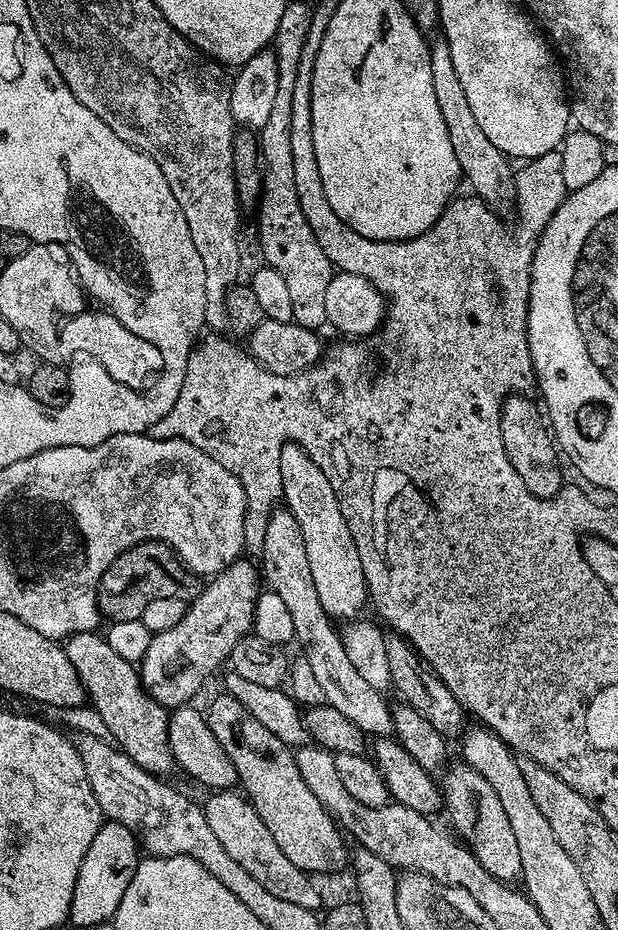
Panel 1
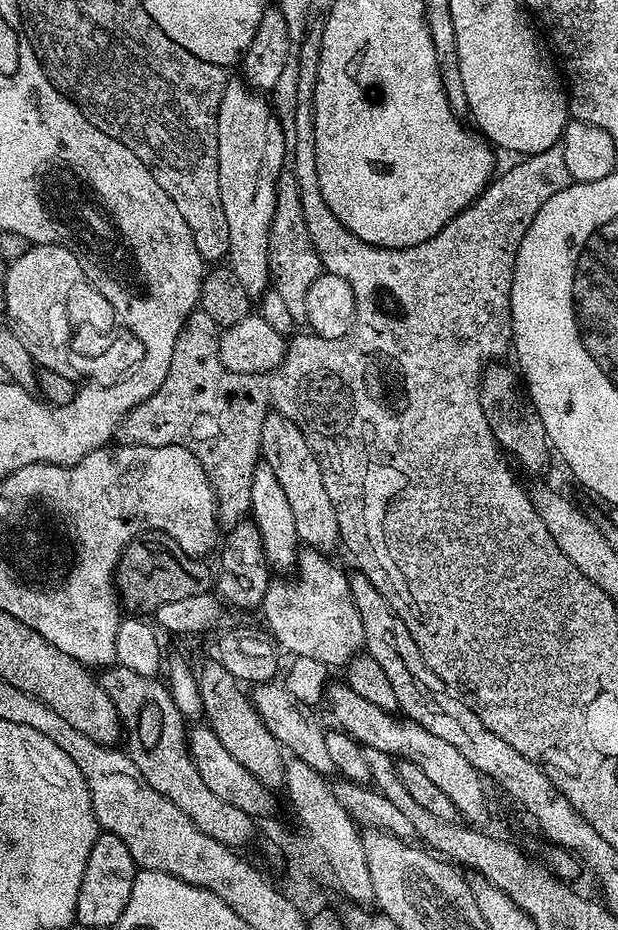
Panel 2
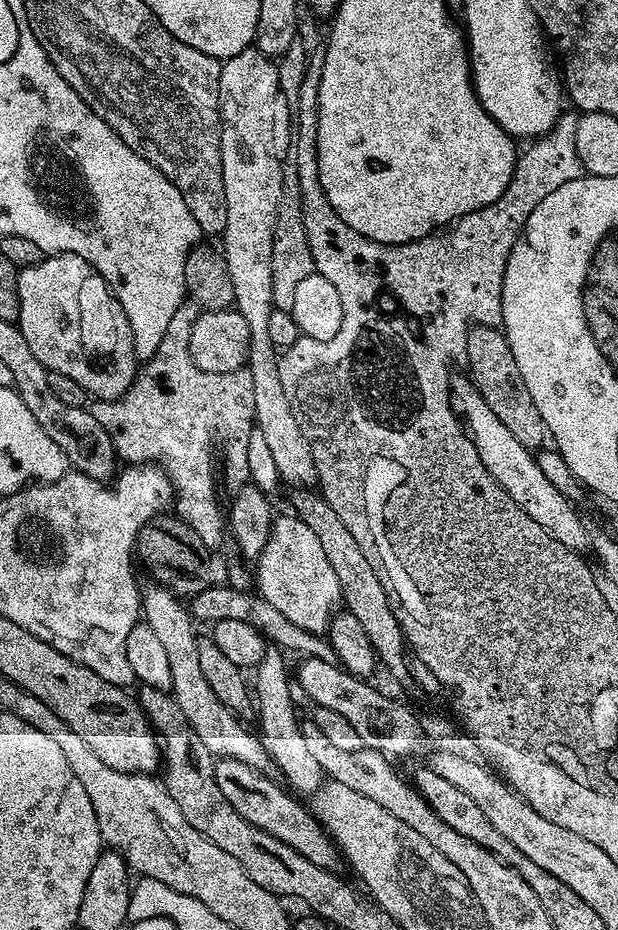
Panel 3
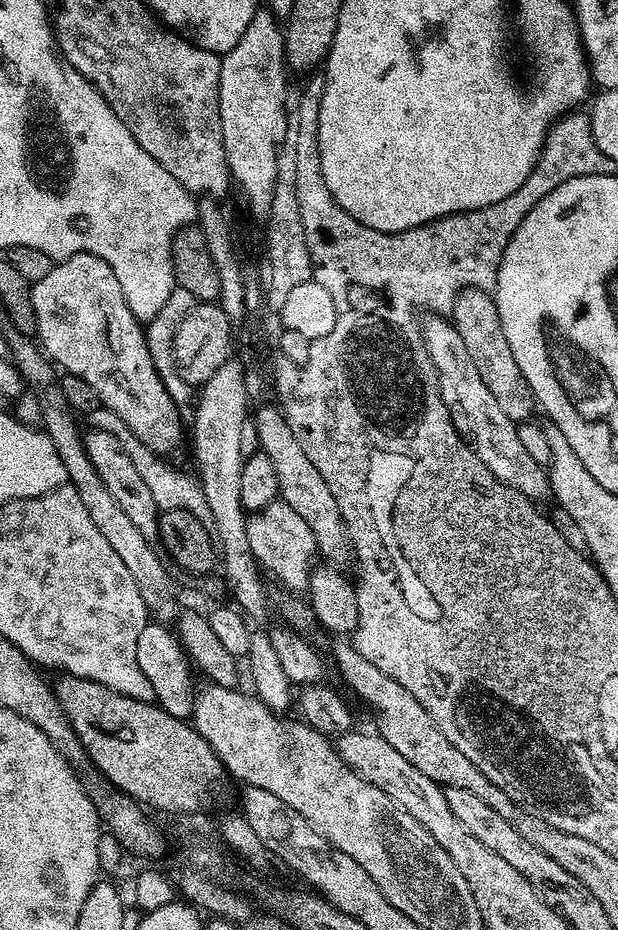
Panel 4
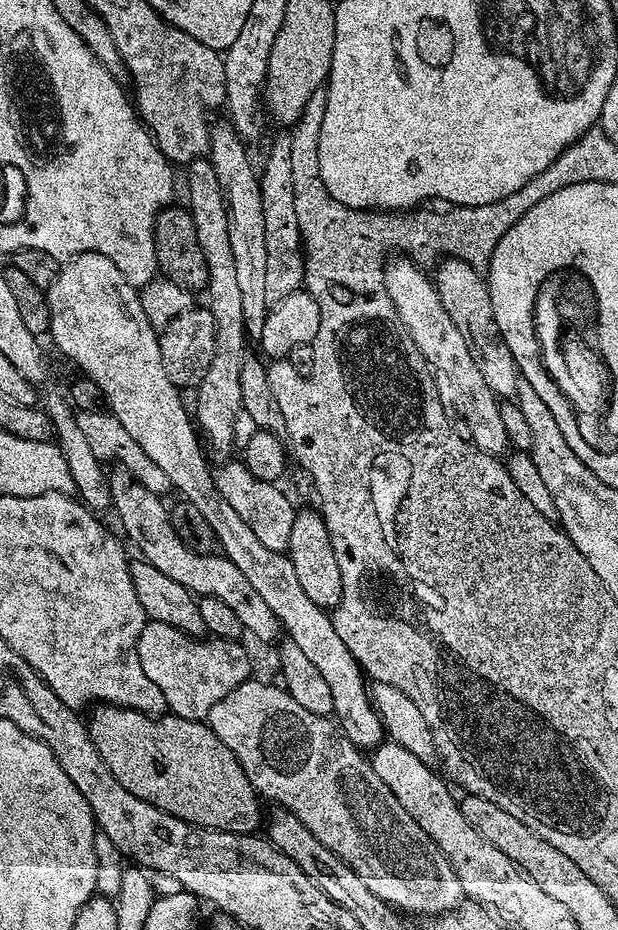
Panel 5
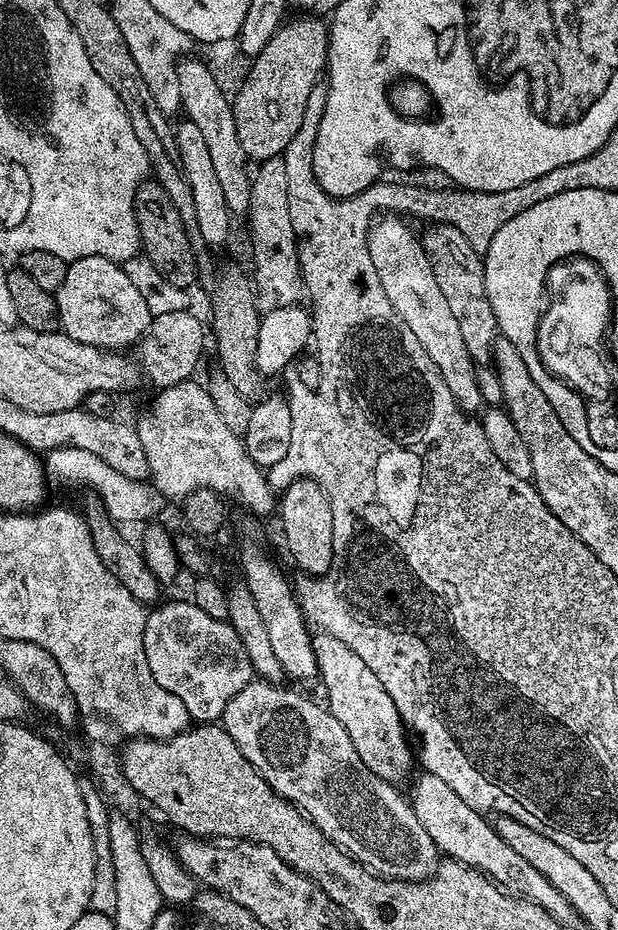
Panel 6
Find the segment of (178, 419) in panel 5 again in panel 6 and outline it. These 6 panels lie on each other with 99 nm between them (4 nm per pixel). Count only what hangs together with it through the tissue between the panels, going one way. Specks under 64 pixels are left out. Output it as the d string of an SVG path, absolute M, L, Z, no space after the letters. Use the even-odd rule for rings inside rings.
M101 256L73 260L66 279L54 293L60 328L74 342L109 350L128 350L139 341L152 323L152 314L138 289L130 282L121 265ZM317 631L312 638L314 658L320 671L319 683L324 683L324 692L328 695L326 707L329 712L342 722L346 734L350 734L350 742L354 742L354 750L358 750L358 758L366 762L366 766L378 778L389 782L401 782L408 776L414 764L414 752L408 749L408 736L404 719L398 714L398 706L394 706L394 698L386 694L386 686L378 682L378 674L354 654L344 642L338 642L332 634Z

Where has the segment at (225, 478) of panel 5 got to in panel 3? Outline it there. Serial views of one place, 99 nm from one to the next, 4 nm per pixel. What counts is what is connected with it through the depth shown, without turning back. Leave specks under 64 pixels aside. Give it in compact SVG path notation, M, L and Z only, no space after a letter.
M287 515L273 519L270 538L254 566L254 584L274 610L307 632L321 635L341 603L341 588L314 530L298 516Z

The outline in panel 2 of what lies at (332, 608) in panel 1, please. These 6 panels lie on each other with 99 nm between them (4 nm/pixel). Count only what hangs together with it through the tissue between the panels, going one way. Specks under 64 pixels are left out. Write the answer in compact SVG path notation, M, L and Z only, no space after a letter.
M269 411L262 422L260 455L274 470L274 475L282 486L287 501L290 502L299 543L317 550L327 550L326 548L338 544L340 540L338 518L330 502L329 481L322 478L322 461L316 457L314 450L306 442L302 430L298 430L295 422L283 416L280 411Z

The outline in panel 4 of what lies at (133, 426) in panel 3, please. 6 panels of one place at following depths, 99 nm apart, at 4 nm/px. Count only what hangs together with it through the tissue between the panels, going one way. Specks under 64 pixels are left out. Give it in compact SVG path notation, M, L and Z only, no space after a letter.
M103 406L94 409L90 414L90 422L92 428L101 428L106 430L106 434L114 434L114 438L118 438L118 442L122 442L122 450L126 450L126 454L130 454L130 458L134 462L134 466L138 466L138 474L142 474L143 480L146 481L146 486L150 489L150 494L154 498L156 507L161 512L169 512L170 510L186 510L190 514L194 514L194 518L203 520L205 522L211 521L212 515L210 514L210 506L206 506L206 498L204 491L200 488L200 481L195 475L189 474L187 476L184 472L179 472L176 468L171 468L166 461L163 460L163 455L157 454L149 445L143 444L135 434L131 432L126 426L126 422L122 422L122 418L118 418L118 414L114 414L108 408Z

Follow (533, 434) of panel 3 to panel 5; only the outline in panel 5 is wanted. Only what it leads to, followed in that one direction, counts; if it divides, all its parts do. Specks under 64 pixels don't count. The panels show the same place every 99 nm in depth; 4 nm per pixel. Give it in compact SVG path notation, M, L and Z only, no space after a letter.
M456 256L441 259L438 267L440 269L434 272L438 298L442 298L442 306L446 314L450 314L454 326L458 326L462 338L466 338L466 346L470 350L470 358L474 358L474 366L478 366L482 379L495 396L515 397L522 377L514 362L514 354L510 354L510 346L506 346L498 330L498 322L494 322L494 306L490 302L487 279L481 275L475 264L468 264Z

